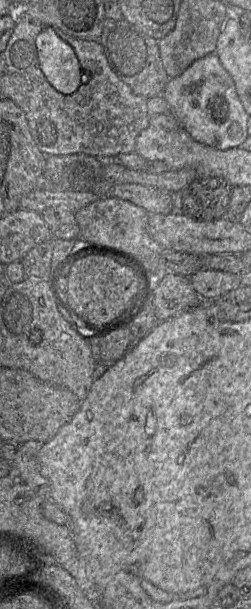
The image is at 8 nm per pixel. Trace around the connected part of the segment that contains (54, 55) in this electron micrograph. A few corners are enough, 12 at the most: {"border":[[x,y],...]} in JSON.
{"border":[[51,26],[36,38],[40,68],[62,94],[80,86],[74,49]]}

